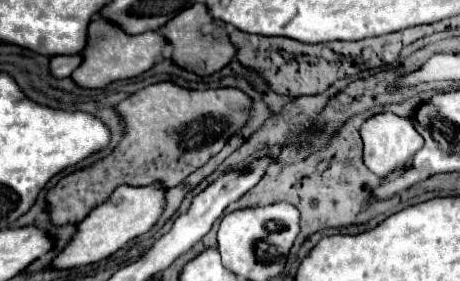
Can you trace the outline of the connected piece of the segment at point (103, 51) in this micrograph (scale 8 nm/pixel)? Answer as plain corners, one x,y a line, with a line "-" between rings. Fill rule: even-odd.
95,16
95,20
91,20
91,24
87,28
87,44
81,50
83,62
71,74
71,78
81,88
105,88
107,84
111,84
115,80
133,78
133,76
139,76
141,72
149,70
153,66
155,58
161,56
165,46
167,46
167,42
163,36
159,36
159,32
127,36
123,30
109,24
105,18

